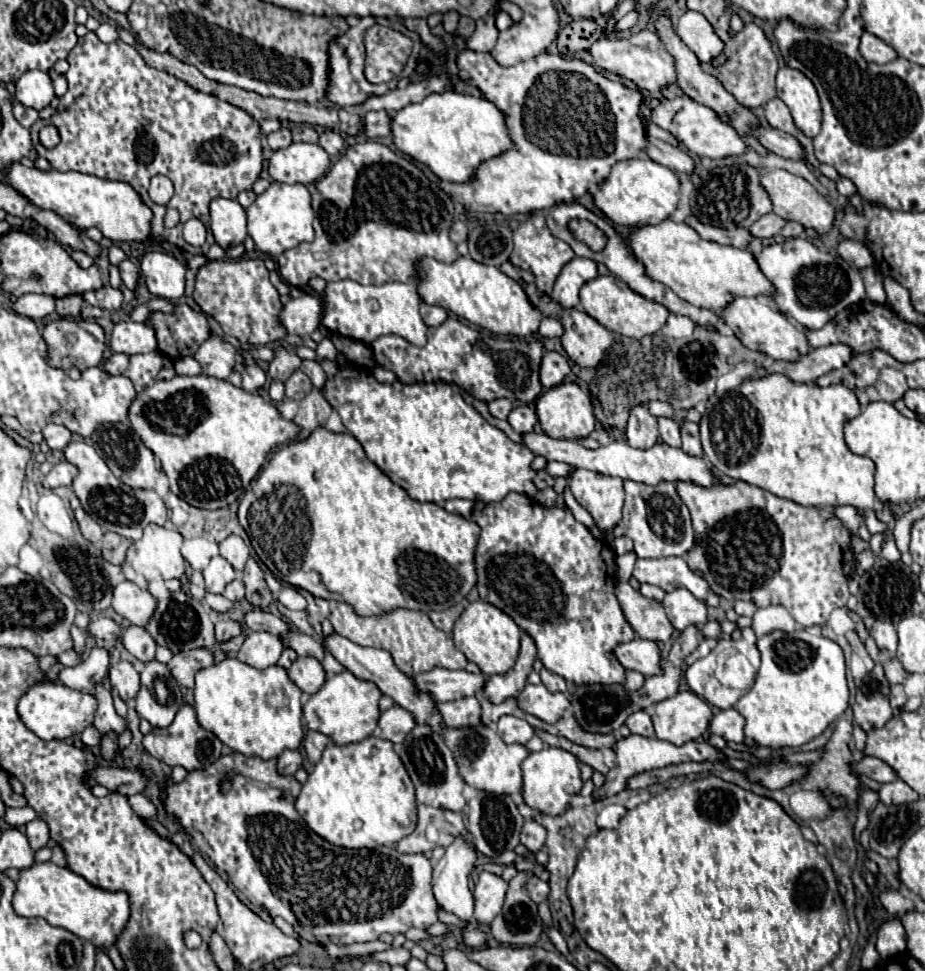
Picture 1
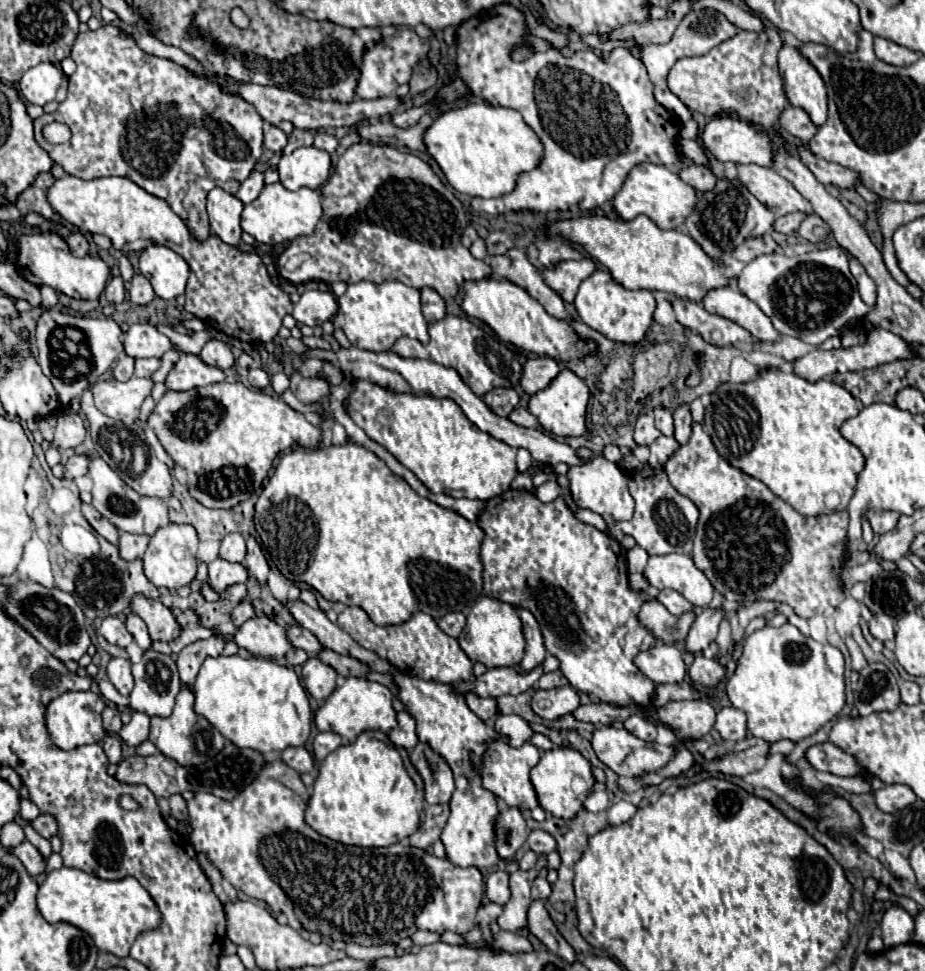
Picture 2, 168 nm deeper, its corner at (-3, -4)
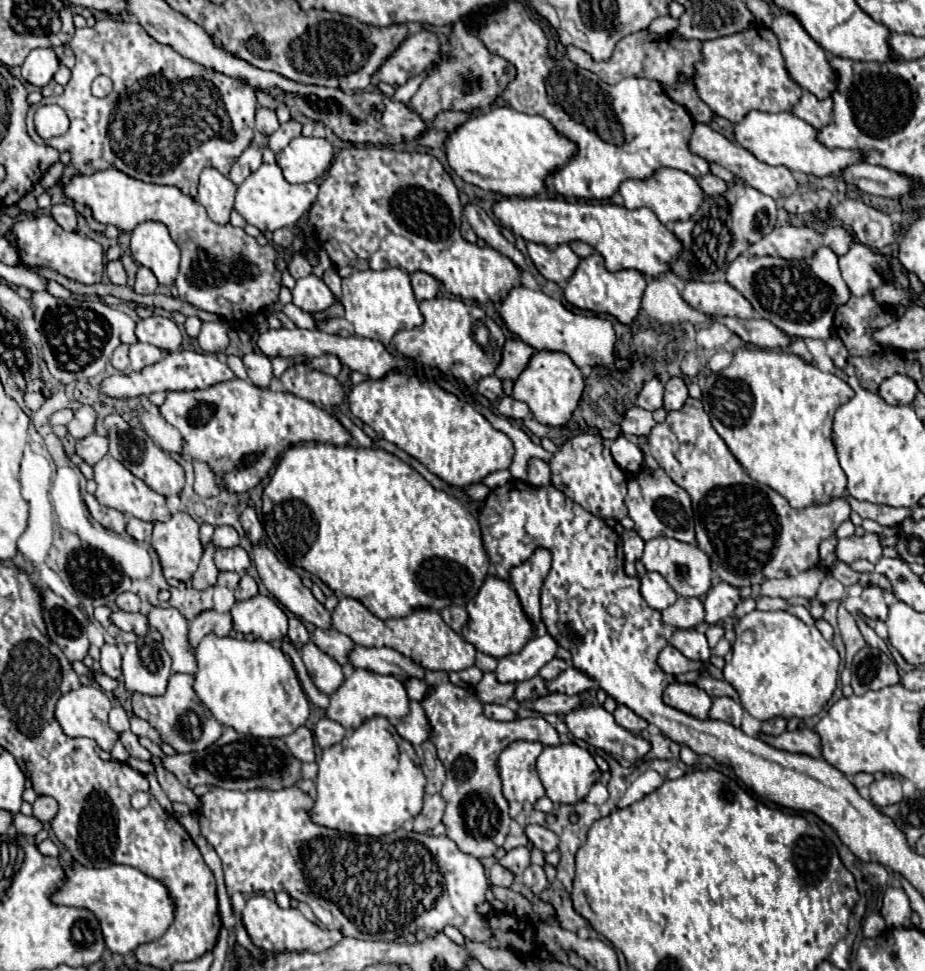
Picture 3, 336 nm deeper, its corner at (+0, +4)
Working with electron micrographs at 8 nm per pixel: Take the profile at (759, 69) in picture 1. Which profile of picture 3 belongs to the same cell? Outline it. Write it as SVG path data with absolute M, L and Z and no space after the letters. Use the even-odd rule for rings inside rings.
M749 26L743 32L707 40L703 44L703 60L695 74L679 74L679 82L695 86L699 98L717 114L731 122L741 120L745 112L787 112L801 98L803 90L789 78L783 56L779 52L777 36L767 26Z

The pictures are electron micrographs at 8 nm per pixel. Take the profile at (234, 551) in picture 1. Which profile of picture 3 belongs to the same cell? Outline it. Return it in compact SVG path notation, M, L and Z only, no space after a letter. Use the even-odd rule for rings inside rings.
M219 526L219 528L215 528L211 542L217 548L235 548L235 546L239 546L239 534L233 526Z

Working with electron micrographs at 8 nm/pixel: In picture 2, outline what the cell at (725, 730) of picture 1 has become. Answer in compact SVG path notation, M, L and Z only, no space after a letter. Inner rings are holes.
M726 706L716 714L714 728L720 732L724 740L738 742L746 736L746 714L740 712L738 708Z

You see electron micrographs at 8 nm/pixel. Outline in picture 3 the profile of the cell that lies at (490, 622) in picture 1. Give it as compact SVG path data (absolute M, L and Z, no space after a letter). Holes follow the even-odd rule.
M489 576L475 598L467 602L469 622L463 628L461 636L473 644L479 652L489 654L493 658L503 658L509 654L517 654L531 638L533 638L533 626L529 624L521 602L517 600L517 594L509 586L509 582L499 580L495 576Z

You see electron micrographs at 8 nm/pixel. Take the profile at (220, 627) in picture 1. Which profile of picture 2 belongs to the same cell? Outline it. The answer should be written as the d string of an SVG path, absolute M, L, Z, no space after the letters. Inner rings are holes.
M242 600L240 604L234 606L234 612L232 612L232 620L234 620L234 626L240 626L244 624L248 618L254 616L254 606L246 600Z

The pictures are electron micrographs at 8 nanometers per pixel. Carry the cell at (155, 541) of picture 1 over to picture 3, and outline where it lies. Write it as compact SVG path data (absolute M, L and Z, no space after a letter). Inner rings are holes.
M177 512L173 514L167 522L157 522L153 528L153 536L151 536L151 548L157 552L157 558L161 562L163 568L163 576L187 582L193 572L199 566L199 560L203 556L203 548L199 542L199 524L185 512Z

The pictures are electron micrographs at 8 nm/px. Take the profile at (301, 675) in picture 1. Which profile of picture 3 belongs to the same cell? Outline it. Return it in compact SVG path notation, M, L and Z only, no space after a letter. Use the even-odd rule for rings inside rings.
M313 642L305 644L305 648L301 648L301 658L303 664L307 668L307 674L311 676L313 684L327 696L331 696L343 680L343 672L341 672L341 664L337 660L333 660L331 656L323 654Z

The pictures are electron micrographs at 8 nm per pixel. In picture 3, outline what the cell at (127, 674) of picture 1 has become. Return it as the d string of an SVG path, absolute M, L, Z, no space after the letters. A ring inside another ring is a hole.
M105 644L101 648L101 668L107 676L111 676L115 680L121 678L121 652L117 650L117 646Z

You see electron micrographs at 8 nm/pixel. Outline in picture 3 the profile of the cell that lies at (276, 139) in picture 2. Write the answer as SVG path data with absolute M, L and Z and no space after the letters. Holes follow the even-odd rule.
M259 106L257 108L257 116L255 116L255 130L259 130L261 134L271 136L277 128L279 128L279 120L277 120L275 112Z

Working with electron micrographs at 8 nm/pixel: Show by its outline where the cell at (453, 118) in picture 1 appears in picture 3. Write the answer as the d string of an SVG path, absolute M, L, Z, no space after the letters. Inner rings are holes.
M497 106L491 108L489 112L481 112L471 116L469 120L465 120L461 126L457 126L453 132L447 134L445 140L445 154L447 154L447 162L453 168L453 172L463 178L465 182L479 186L481 190L491 190L495 194L503 194L503 196L533 196L545 190L543 178L555 170L561 168L575 152L575 146L559 136L553 126L543 118L543 116L531 116L531 114L523 114L511 106Z

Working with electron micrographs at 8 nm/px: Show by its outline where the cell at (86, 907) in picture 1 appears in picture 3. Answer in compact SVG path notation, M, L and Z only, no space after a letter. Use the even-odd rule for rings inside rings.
M59 856L59 864L65 876L63 884L53 890L51 902L91 910L99 920L105 946L111 952L133 952L139 944L161 938L173 922L173 904L165 886L159 880L141 874L137 868L121 864L113 864L109 868L85 868L65 856Z

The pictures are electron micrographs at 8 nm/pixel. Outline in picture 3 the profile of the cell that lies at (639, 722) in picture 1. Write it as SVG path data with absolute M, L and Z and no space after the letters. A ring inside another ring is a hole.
M617 706L617 710L613 712L613 716L615 716L615 722L619 724L619 726L623 726L625 730L631 730L631 732L643 732L643 730L647 730L647 722L643 720L643 718L639 718L633 710L629 710L627 706Z

